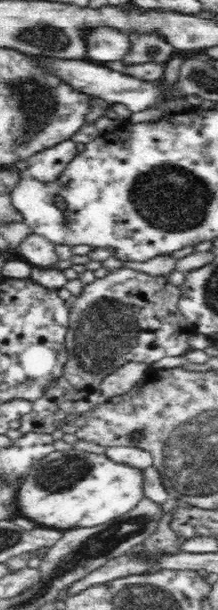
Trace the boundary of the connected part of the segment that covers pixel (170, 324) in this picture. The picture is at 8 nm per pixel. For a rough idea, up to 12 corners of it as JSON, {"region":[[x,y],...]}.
{"region":[[128,267],[70,302],[62,377],[19,432],[102,404],[102,378],[192,349],[180,287]]}

